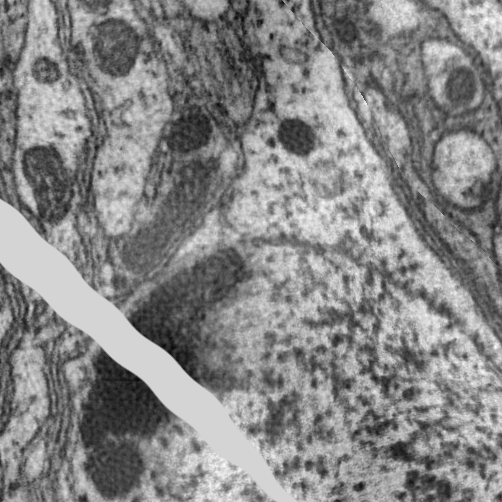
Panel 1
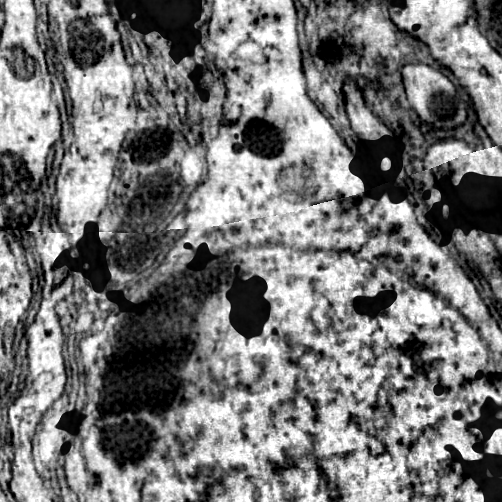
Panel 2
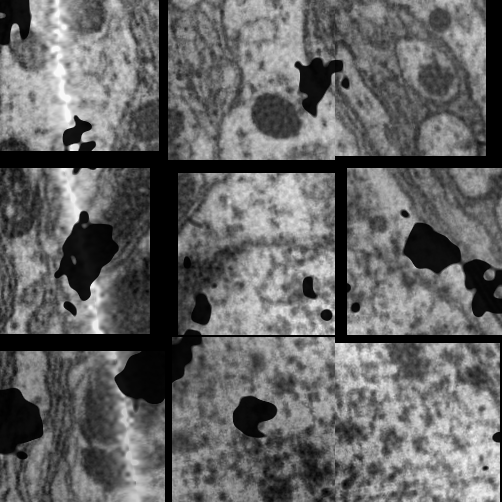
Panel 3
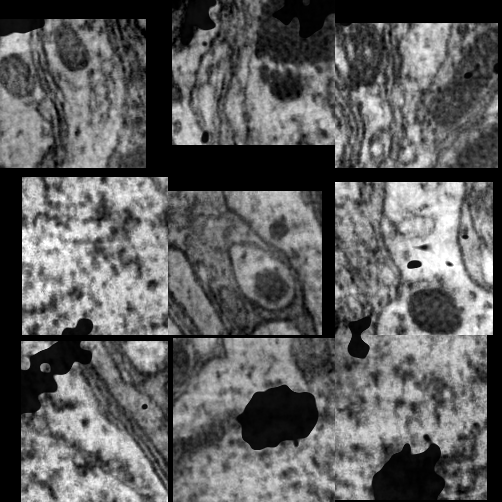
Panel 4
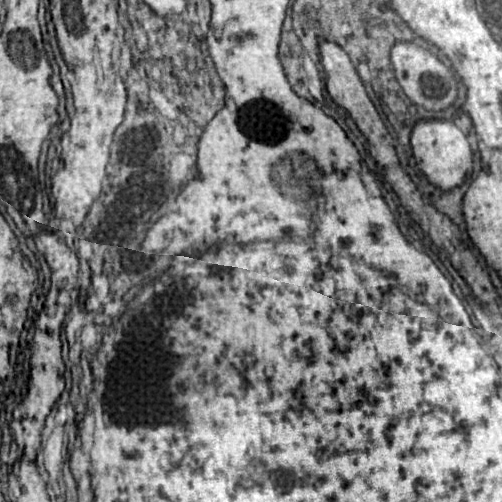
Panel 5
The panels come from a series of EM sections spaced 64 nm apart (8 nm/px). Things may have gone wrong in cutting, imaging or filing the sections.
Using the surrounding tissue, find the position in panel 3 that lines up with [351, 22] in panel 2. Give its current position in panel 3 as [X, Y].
[347, 0]

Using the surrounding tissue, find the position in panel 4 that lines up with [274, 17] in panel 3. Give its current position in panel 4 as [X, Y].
[432, 215]

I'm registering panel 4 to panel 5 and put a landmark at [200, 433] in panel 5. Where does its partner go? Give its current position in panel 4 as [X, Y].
[336, 424]

